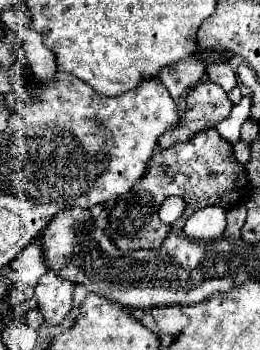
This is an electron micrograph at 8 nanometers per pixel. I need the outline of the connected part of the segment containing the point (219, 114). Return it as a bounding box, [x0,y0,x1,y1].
[159,83,233,149]

